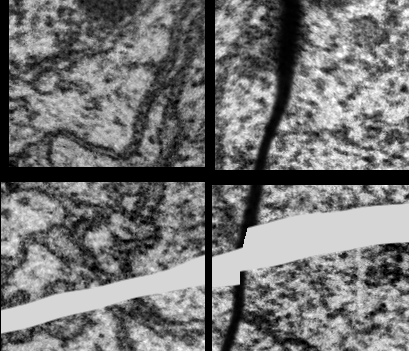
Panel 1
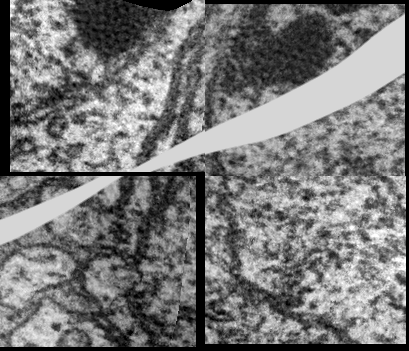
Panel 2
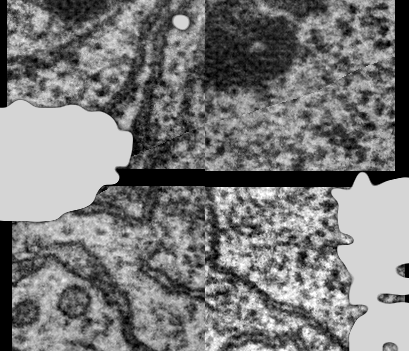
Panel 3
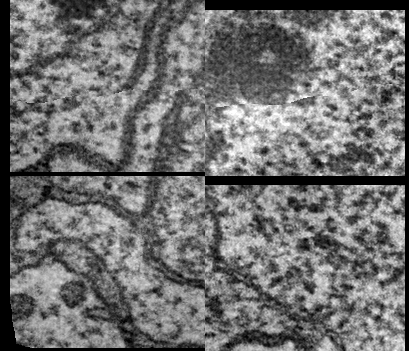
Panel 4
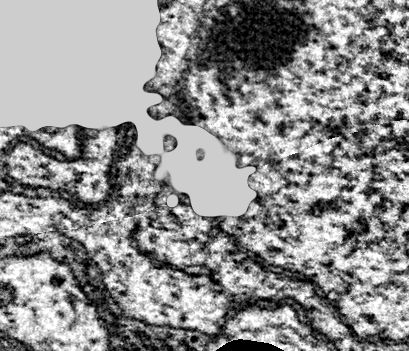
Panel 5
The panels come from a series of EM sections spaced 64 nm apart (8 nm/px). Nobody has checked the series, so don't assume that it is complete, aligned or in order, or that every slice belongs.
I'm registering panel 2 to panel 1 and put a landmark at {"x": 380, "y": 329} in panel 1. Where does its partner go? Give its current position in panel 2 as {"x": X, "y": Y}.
{"x": 401, "y": 313}

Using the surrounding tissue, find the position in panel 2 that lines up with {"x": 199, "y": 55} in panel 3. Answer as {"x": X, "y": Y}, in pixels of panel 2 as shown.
{"x": 221, "y": 61}

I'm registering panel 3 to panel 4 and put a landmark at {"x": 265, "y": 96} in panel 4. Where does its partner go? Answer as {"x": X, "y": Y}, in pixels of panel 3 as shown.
{"x": 255, "y": 85}

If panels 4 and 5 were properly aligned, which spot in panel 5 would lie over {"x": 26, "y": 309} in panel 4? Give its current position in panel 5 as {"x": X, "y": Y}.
{"x": 10, "y": 295}

